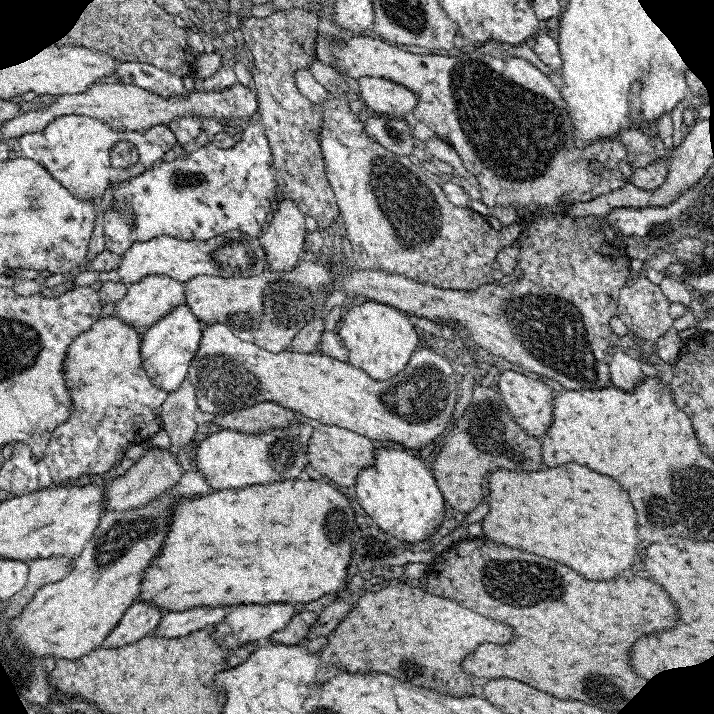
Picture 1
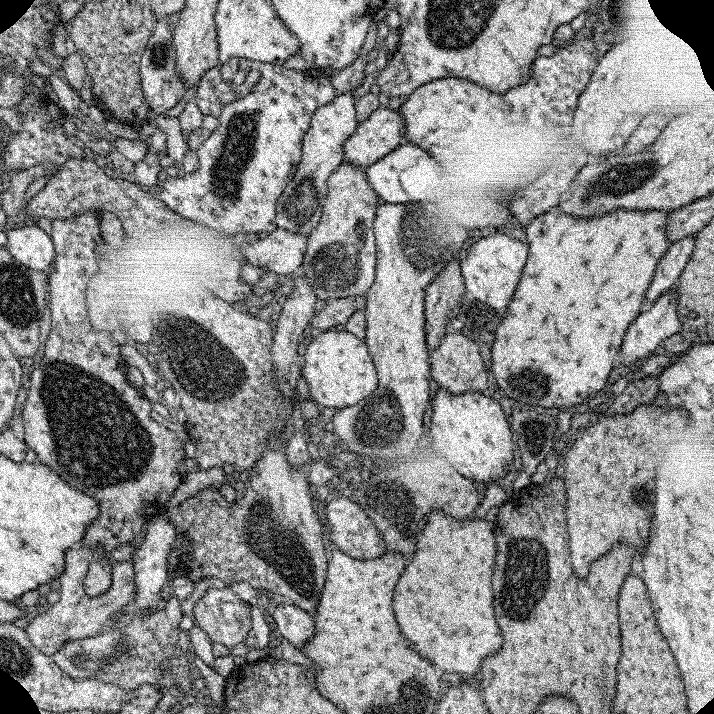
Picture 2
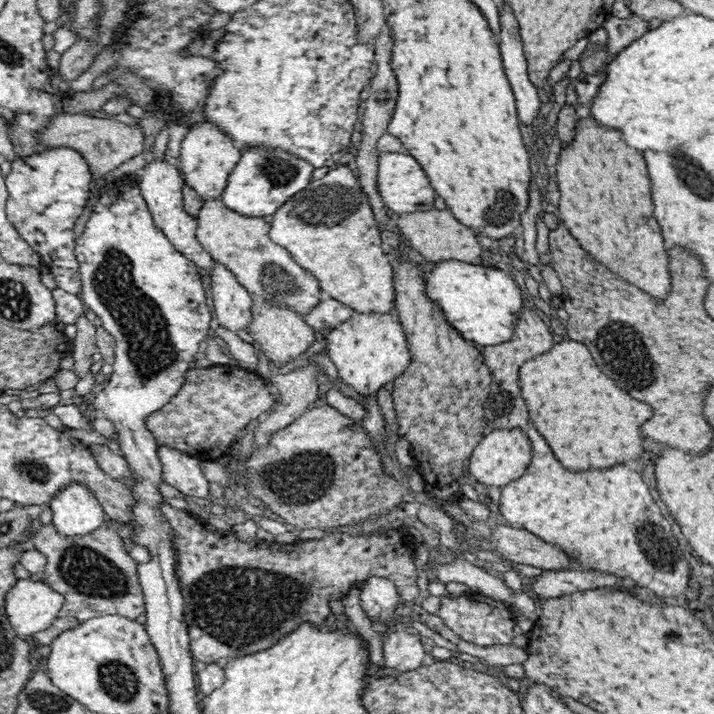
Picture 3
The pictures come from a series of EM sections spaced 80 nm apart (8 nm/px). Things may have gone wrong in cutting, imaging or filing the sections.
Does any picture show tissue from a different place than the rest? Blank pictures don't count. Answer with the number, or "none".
none

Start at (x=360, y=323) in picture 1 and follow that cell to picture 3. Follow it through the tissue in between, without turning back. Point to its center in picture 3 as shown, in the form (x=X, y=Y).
(x=367, y=351)

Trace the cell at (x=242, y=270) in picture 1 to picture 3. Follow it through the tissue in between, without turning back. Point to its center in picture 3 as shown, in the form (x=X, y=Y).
(x=162, y=184)

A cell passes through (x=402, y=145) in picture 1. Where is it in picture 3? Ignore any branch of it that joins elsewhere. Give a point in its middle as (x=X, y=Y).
(x=182, y=471)

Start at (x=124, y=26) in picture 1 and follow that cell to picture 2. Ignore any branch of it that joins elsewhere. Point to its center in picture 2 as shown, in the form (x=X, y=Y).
(x=109, y=37)

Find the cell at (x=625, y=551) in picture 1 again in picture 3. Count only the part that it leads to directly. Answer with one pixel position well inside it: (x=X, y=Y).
(x=587, y=421)

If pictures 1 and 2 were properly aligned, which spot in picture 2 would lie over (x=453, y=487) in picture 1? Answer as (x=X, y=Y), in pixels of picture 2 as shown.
(x=451, y=488)

